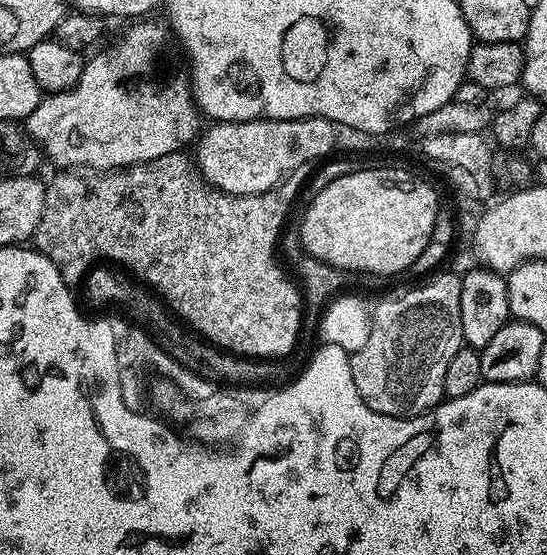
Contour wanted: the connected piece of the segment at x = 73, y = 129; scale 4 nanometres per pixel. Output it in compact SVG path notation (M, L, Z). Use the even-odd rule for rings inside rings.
M135 19L130 22L131 25L119 37L116 45L111 45L108 49L103 49L95 58L88 60L83 66L83 74L81 79L77 79L77 83L71 89L60 89L51 91L46 94L37 103L37 107L32 113L25 118L25 127L36 142L42 147L48 158L51 157L56 161L59 167L90 167L92 169L117 169L128 165L135 165L141 161L152 161L166 153L174 153L182 150L183 145L187 145L196 140L201 132L201 124L199 125L199 115L201 117L201 109L196 104L196 97L193 92L193 85L190 80L187 81L167 62L167 44L173 39L172 30L169 28L168 22L163 21L147 21L151 19Z

